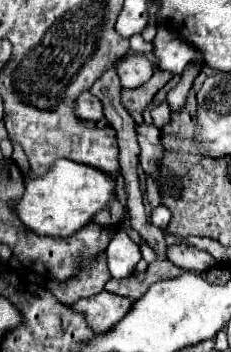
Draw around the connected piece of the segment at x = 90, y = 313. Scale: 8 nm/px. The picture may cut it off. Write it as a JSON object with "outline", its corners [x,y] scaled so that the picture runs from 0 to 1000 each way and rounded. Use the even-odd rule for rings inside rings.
{"outline":[[[442,827],[407,844],[329,855],[312,878],[329,878],[329,889],[355,889],[372,901],[372,918],[416,935],[416,946],[459,946],[476,923],[511,918],[563,884],[563,866],[571,849]]]}

